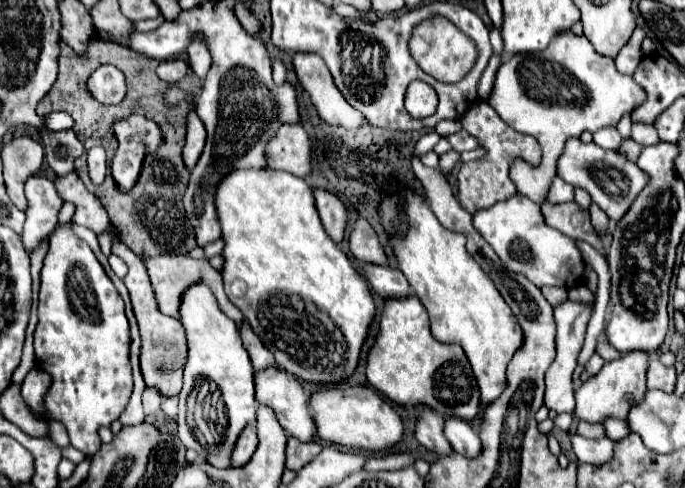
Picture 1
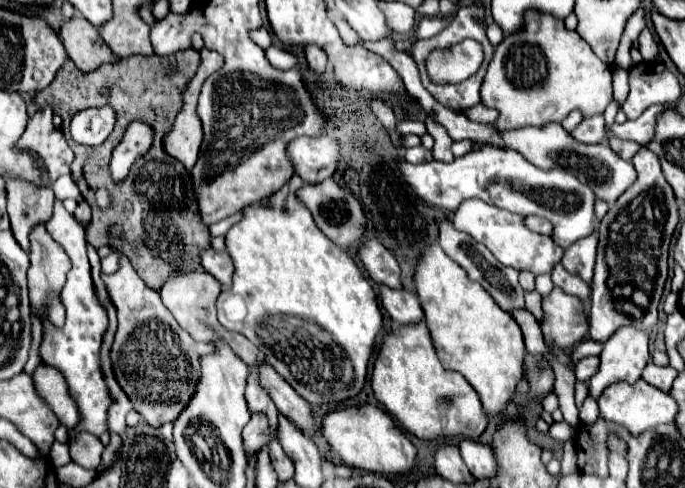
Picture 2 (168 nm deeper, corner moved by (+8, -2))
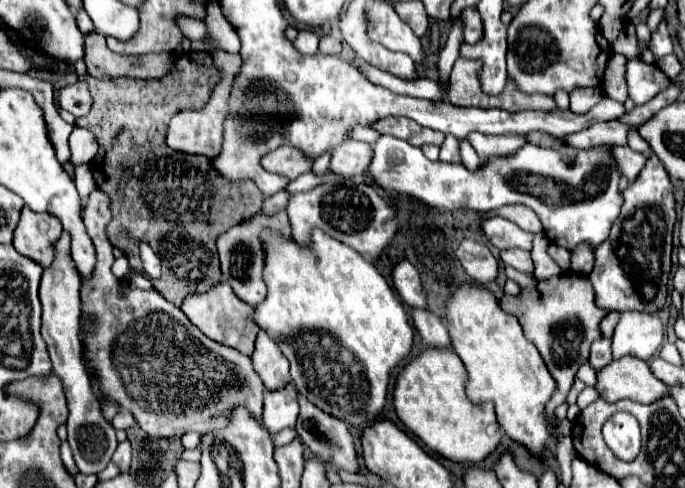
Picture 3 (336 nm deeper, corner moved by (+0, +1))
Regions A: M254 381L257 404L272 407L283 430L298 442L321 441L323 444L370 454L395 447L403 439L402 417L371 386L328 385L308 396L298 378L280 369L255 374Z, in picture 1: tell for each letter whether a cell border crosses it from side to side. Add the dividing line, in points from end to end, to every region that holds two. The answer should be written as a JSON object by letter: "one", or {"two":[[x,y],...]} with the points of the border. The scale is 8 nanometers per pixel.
{"A":{"two":[[310,396],[308,408],[313,416],[319,440]]}}

